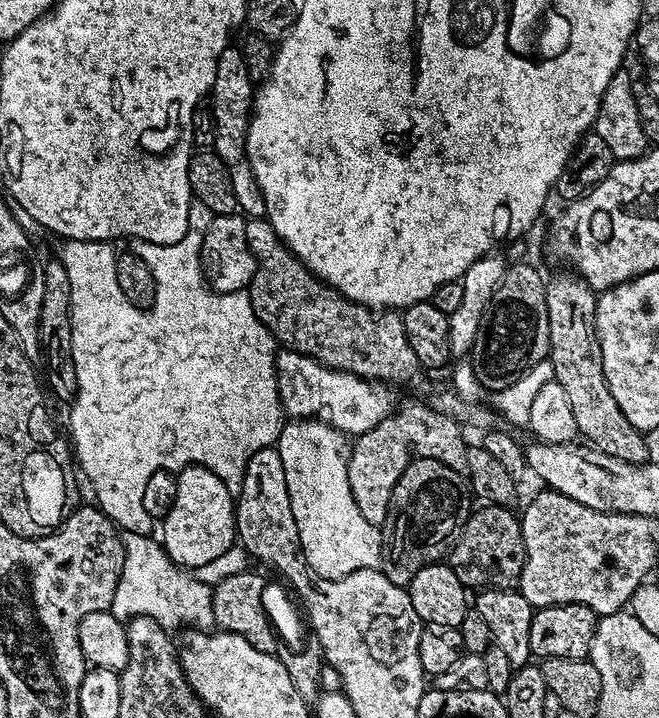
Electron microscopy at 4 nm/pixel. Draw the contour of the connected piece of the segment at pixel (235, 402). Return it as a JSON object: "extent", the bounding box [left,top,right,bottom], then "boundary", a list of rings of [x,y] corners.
{"extent":[58,199,386,580],"boundary":[[[193,199],[192,205],[190,206],[190,218],[188,219],[188,229],[186,230],[186,234],[182,238],[182,242],[174,242],[173,244],[161,244],[159,248],[144,248],[144,261],[146,262],[146,266],[150,266],[150,270],[154,274],[154,282],[156,283],[156,292],[164,292],[164,294],[156,294],[156,296],[164,296],[164,306],[160,306],[160,308],[168,308],[166,304],[168,304],[168,300],[166,300],[166,292],[168,292],[168,288],[170,288],[170,296],[176,296],[176,312],[172,312],[172,316],[154,316],[154,326],[150,326],[150,328],[154,328],[156,330],[156,334],[146,334],[146,332],[132,332],[132,330],[138,330],[138,328],[132,328],[132,322],[128,322],[128,318],[124,320],[124,324],[122,324],[122,314],[114,314],[114,310],[126,310],[126,314],[130,314],[128,312],[128,304],[126,306],[118,306],[118,296],[94,296],[94,266],[80,266],[80,260],[70,260],[70,238],[65,239],[63,243],[59,245],[58,248],[58,259],[66,266],[66,270],[70,274],[70,302],[72,303],[72,333],[70,334],[70,342],[72,343],[72,361],[74,362],[74,370],[78,374],[78,390],[76,391],[75,400],[71,401],[70,408],[72,408],[72,413],[68,416],[68,428],[72,431],[72,436],[70,435],[70,444],[74,449],[74,456],[76,452],[76,460],[80,463],[80,468],[84,471],[84,476],[86,479],[92,483],[92,488],[96,491],[96,500],[94,500],[95,507],[99,508],[100,511],[106,513],[108,517],[112,520],[112,523],[116,525],[117,528],[121,528],[122,525],[128,524],[128,530],[132,528],[132,488],[140,488],[140,484],[146,484],[146,482],[150,482],[150,474],[154,474],[158,471],[166,471],[173,474],[176,474],[180,471],[180,469],[185,468],[191,464],[200,464],[210,471],[214,472],[214,474],[218,475],[221,480],[224,482],[225,486],[229,488],[229,490],[236,494],[240,491],[243,482],[243,476],[245,474],[245,469],[247,468],[247,462],[250,457],[253,456],[254,453],[258,452],[258,450],[262,449],[265,446],[275,445],[278,441],[277,438],[280,435],[280,442],[278,442],[278,449],[282,458],[282,465],[285,466],[286,470],[286,486],[289,487],[290,494],[290,503],[291,509],[294,510],[294,520],[298,526],[298,534],[301,535],[301,545],[304,547],[304,553],[306,554],[306,562],[315,570],[317,576],[322,577],[323,580],[337,580],[338,578],[342,578],[346,574],[354,574],[354,570],[362,570],[363,568],[380,568],[382,561],[386,556],[386,548],[382,543],[382,532],[376,524],[371,524],[370,522],[366,522],[366,518],[362,514],[362,510],[358,510],[358,502],[354,502],[354,494],[352,493],[352,487],[350,486],[350,478],[348,477],[348,458],[347,455],[350,451],[350,440],[349,437],[344,433],[339,432],[337,428],[334,426],[330,426],[324,420],[318,419],[310,419],[310,420],[302,420],[299,418],[289,419],[287,422],[288,425],[282,429],[282,420],[286,418],[286,413],[284,408],[281,406],[281,398],[278,392],[277,386],[277,370],[276,370],[276,353],[278,351],[278,345],[276,340],[272,336],[272,332],[265,326],[265,324],[254,314],[254,306],[250,302],[250,298],[248,297],[247,291],[243,291],[240,293],[240,304],[220,304],[220,300],[216,300],[216,291],[214,291],[211,286],[208,285],[207,280],[204,278],[204,267],[200,264],[200,251],[202,250],[202,242],[204,241],[204,235],[206,234],[206,230],[210,226],[210,222],[212,221],[214,213],[211,212],[208,207],[205,206],[203,202],[198,202]]]}

